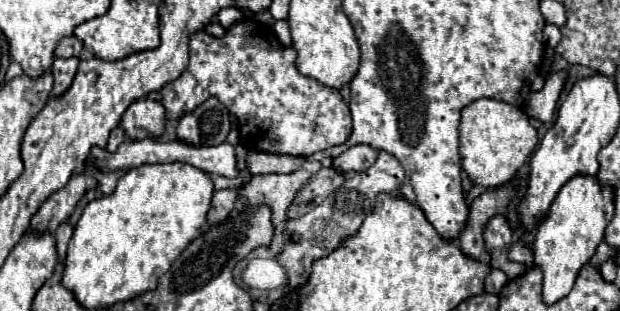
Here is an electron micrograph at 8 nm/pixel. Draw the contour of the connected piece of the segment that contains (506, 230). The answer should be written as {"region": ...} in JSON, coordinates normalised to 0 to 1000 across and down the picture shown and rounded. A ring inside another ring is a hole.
{"region":[[[800,688],[784,714],[781,778],[784,778],[784,804],[794,823],[794,842],[790,842],[794,862],[810,868],[813,881],[819,881],[819,894],[835,894],[848,875],[848,855],[823,842],[816,830],[816,810],[819,810],[823,778],[826,778],[826,740],[823,740],[819,707],[813,695]]]}

